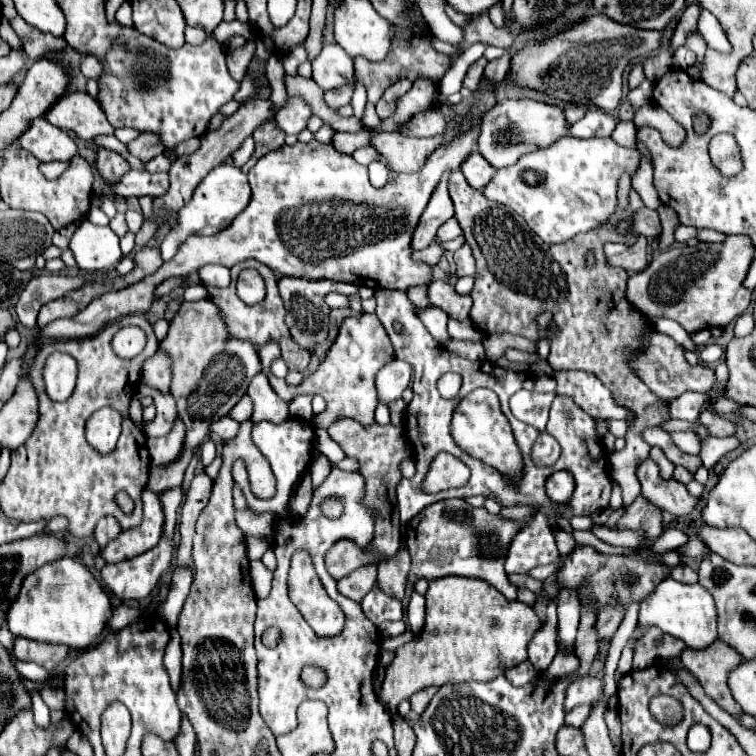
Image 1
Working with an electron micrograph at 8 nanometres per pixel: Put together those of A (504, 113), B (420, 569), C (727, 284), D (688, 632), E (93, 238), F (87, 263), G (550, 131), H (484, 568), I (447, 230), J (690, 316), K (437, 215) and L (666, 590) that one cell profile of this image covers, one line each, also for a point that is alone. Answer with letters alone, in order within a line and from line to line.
A G
B H
C J
D L
E F
I
K

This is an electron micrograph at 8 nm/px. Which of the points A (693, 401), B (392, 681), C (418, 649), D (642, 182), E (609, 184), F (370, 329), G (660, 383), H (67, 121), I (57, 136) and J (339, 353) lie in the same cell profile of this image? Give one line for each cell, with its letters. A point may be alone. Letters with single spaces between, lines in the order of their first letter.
A
B C
D
E
F J
G
H
I

